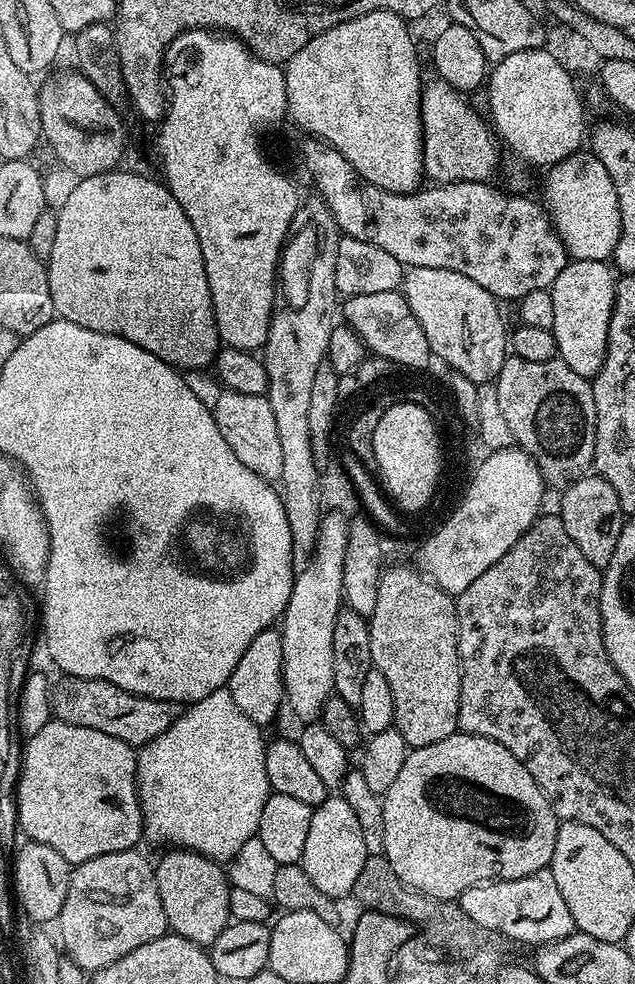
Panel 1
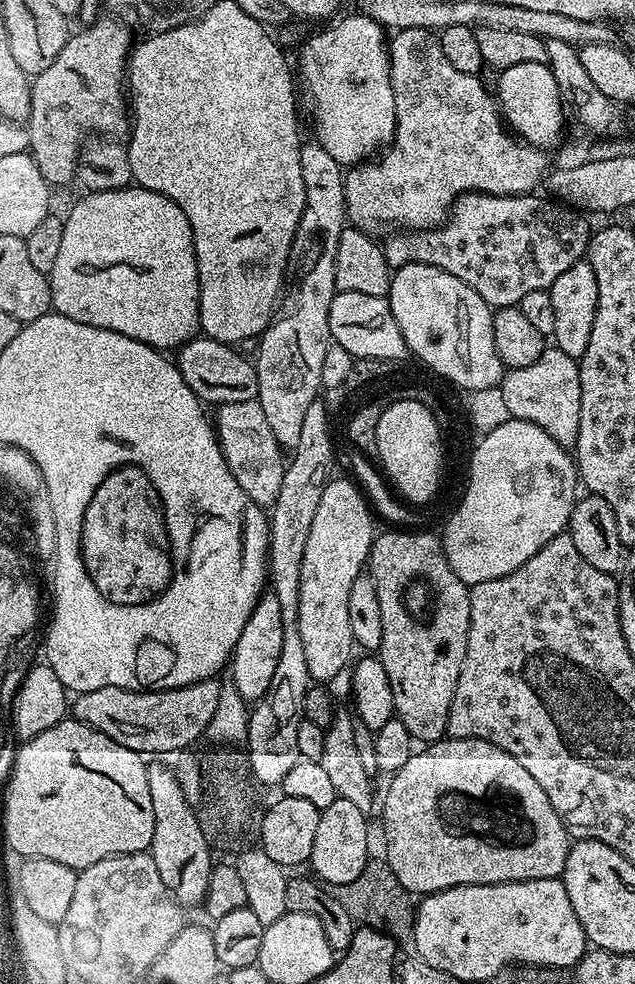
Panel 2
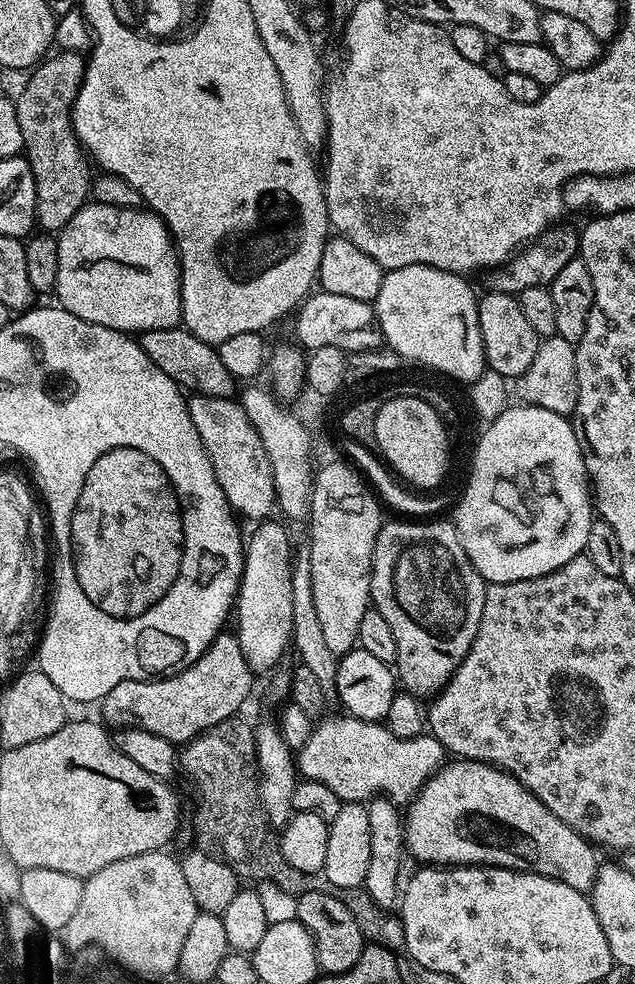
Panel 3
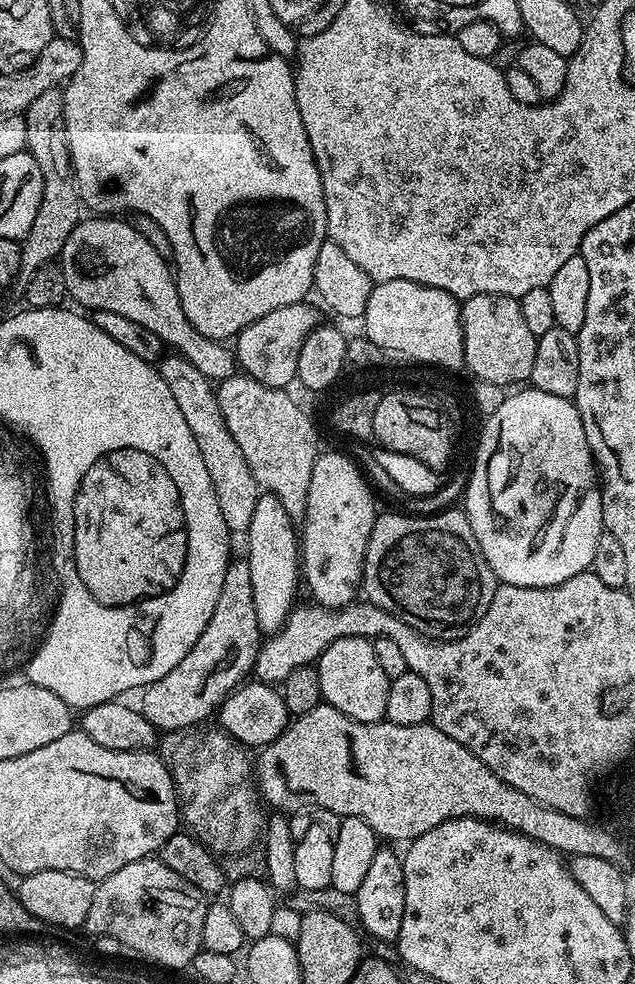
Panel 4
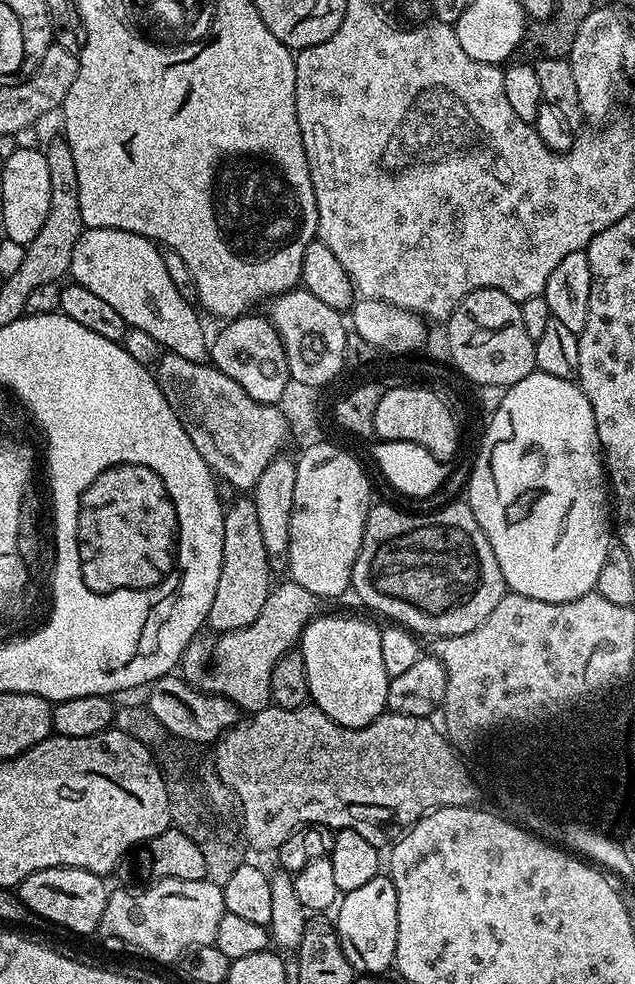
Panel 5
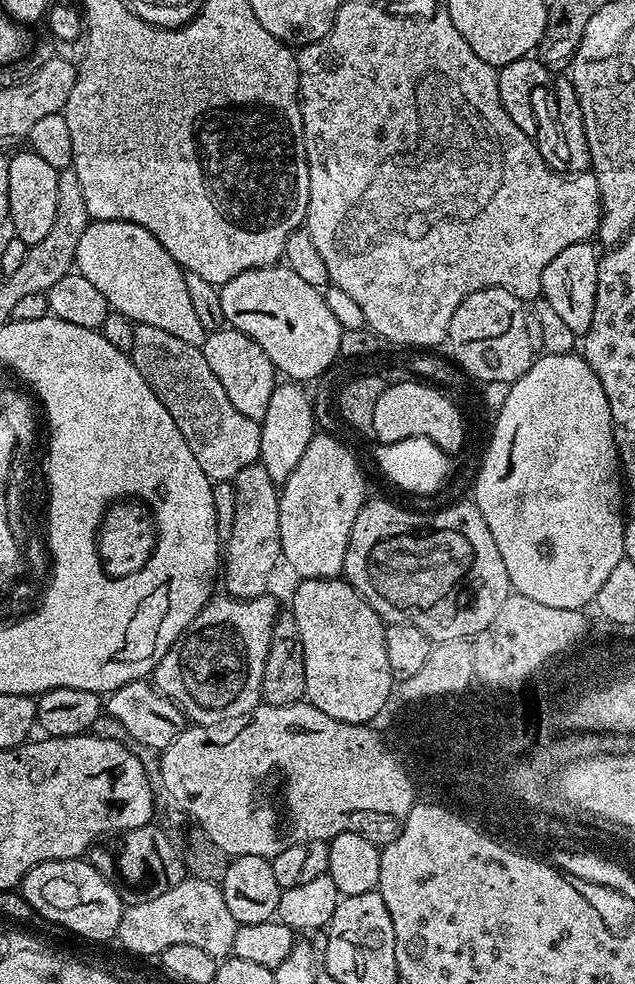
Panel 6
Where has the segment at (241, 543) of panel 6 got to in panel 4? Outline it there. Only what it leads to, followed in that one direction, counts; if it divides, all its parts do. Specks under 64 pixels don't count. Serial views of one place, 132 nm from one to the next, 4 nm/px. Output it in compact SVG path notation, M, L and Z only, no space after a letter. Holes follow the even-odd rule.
M229 559L226 578L222 578L222 590L218 593L218 603L206 630L202 630L198 642L158 682L143 689L142 711L146 719L161 733L192 730L207 716L215 717L221 702L235 689L249 679L256 666L256 655L260 652L262 633L258 626L258 613L254 608L254 589L250 583L250 566L247 559Z

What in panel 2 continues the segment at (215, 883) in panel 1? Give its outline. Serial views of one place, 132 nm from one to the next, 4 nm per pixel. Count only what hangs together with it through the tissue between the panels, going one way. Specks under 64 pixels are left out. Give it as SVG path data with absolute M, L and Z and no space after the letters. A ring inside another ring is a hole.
M149 763L148 781L150 782L150 798L154 802L154 838L150 849L150 855L154 858L154 866L158 866L158 874L161 875L162 882L168 887L168 891L176 897L178 903L182 906L203 905L206 886L210 886L210 874L214 867L214 859L212 860L213 849L210 847L210 842L200 829L197 809L193 805L192 808L188 805L188 800L184 797L184 792L180 789L175 774L166 765Z

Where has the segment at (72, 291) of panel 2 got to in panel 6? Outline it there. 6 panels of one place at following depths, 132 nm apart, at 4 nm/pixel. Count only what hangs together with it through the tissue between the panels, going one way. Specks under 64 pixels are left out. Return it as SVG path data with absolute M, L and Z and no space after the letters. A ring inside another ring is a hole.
M93 220L78 242L75 271L80 272L106 298L109 309L132 321L133 325L158 326L182 342L203 349L205 333L194 314L186 291L185 269L142 226L130 222Z

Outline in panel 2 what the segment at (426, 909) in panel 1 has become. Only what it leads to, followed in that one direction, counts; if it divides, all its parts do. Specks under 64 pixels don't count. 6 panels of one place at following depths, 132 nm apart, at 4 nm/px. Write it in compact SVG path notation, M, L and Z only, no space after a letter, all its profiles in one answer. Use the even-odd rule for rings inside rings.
M369 859L362 874L358 874L354 882L333 884L330 891L357 925L384 932L397 942L403 941L403 936L404 939L411 937L412 923L416 920L413 893L408 892L402 882L398 882L398 878L394 878L394 870L390 870L383 859Z

